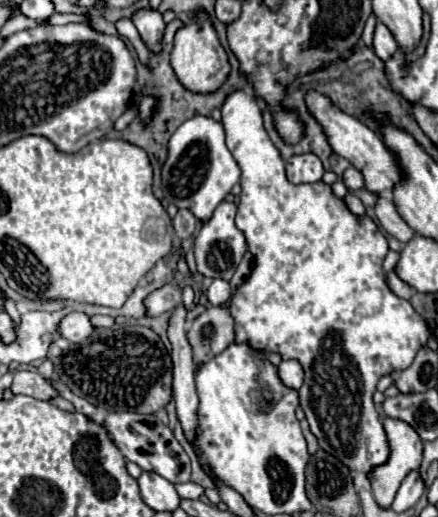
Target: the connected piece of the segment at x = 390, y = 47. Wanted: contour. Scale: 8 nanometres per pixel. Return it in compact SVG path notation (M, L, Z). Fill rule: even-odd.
M376 23L376 31L374 31L374 41L372 41L374 53L382 59L388 61L396 51L398 51L398 43L394 39L394 35L390 33L390 29L384 23Z

